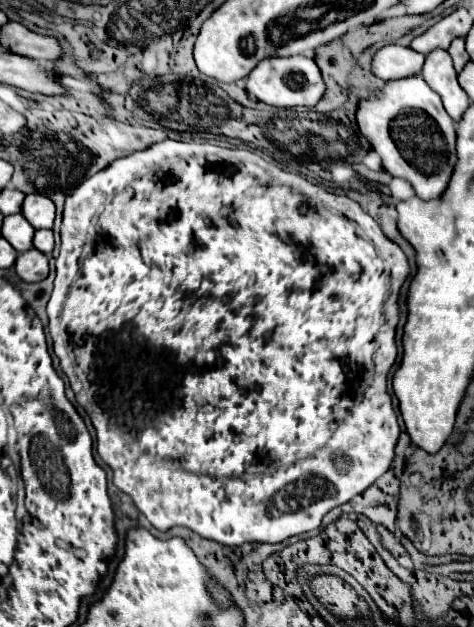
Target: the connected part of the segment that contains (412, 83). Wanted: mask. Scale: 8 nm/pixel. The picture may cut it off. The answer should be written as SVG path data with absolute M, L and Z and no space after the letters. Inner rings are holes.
M421 76L385 82L377 98L359 100L357 126L371 150L381 156L381 166L387 174L411 182L413 190L423 200L441 196L457 162L455 122L445 112L441 98Z

